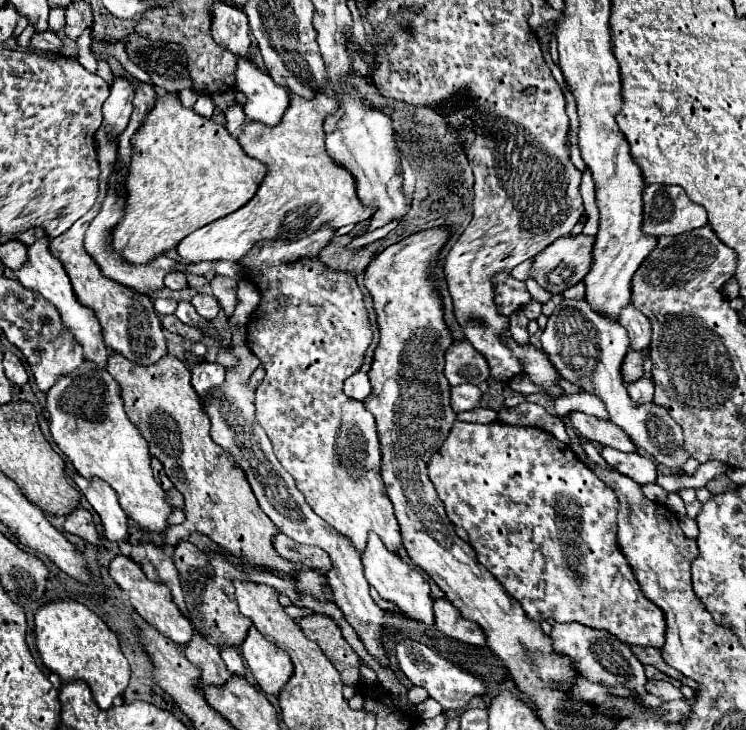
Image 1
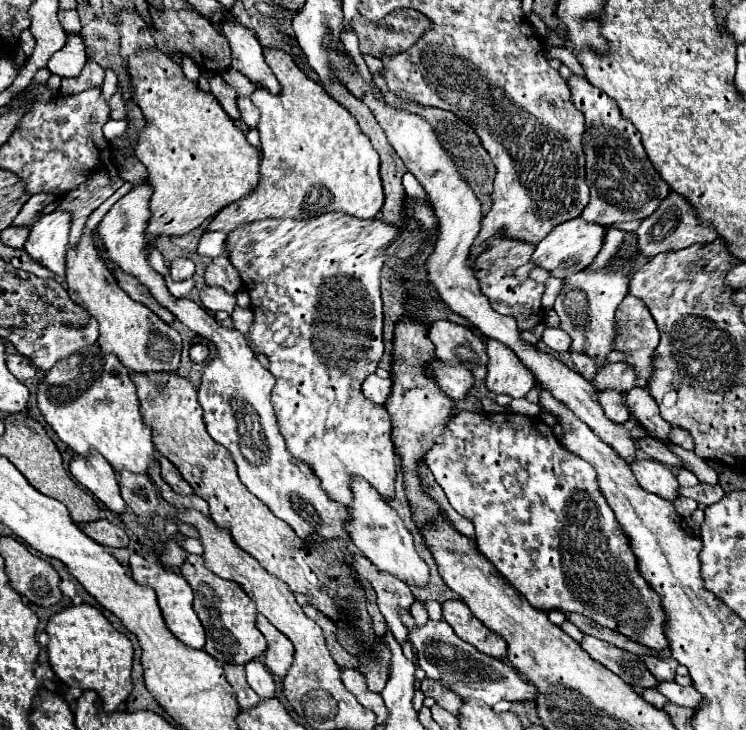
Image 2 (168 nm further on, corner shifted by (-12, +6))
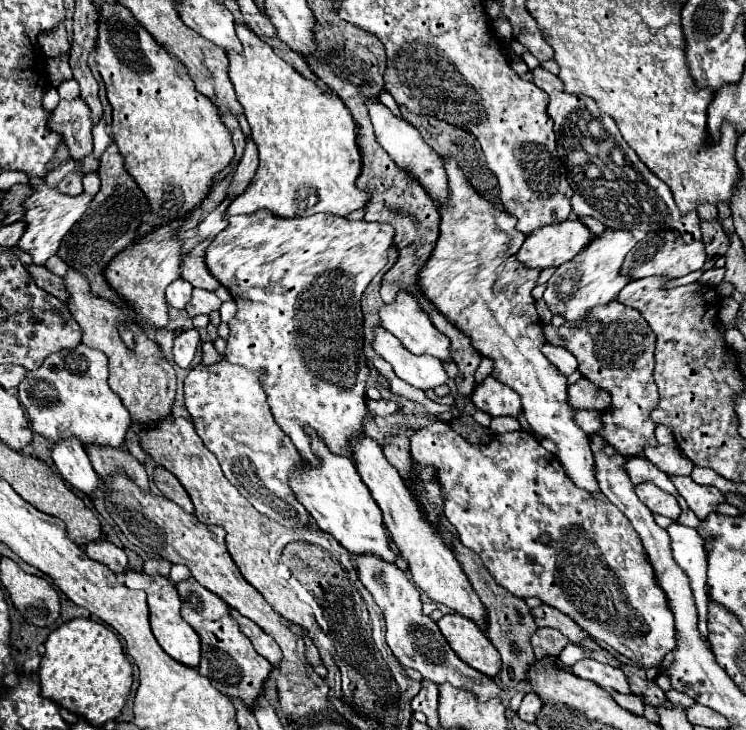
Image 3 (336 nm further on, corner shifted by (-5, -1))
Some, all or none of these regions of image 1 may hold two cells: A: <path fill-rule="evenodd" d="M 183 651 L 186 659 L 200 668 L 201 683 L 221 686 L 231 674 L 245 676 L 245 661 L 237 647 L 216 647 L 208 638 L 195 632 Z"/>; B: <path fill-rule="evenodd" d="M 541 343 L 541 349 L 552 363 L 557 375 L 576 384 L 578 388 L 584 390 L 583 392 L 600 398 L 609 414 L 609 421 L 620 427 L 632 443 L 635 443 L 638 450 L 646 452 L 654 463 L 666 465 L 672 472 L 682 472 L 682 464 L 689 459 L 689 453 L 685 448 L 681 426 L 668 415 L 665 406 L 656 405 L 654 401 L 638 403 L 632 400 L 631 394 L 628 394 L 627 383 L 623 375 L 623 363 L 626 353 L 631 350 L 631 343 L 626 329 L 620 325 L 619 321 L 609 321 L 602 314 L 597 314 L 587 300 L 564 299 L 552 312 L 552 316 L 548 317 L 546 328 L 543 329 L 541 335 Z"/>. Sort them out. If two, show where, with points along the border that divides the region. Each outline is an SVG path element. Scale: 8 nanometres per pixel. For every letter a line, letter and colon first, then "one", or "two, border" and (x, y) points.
A: two, border (219, 647), (219, 656), (231, 673)
B: one

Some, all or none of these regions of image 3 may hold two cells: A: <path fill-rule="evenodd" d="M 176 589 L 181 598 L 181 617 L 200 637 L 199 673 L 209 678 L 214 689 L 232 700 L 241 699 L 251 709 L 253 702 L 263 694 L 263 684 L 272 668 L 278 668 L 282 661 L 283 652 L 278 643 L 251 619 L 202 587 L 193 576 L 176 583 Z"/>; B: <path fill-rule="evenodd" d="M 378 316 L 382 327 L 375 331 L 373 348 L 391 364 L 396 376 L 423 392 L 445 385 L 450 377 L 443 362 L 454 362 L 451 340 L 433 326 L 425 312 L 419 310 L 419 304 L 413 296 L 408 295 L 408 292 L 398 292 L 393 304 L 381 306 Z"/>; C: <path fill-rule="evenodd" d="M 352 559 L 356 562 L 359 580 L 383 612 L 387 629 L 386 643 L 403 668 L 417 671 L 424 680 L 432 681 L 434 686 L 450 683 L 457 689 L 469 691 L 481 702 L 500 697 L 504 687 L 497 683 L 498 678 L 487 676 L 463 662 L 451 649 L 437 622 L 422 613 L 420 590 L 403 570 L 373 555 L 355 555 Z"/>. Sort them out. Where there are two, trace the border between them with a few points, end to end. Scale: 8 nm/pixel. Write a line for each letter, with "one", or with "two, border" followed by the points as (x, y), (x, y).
A: two, border (231, 607), (229, 614), (236, 621), (238, 628), (248, 638), (253, 648), (272, 667)
B: two, border (381, 327), (384, 327), (415, 354), (431, 354), (442, 362)
C: one

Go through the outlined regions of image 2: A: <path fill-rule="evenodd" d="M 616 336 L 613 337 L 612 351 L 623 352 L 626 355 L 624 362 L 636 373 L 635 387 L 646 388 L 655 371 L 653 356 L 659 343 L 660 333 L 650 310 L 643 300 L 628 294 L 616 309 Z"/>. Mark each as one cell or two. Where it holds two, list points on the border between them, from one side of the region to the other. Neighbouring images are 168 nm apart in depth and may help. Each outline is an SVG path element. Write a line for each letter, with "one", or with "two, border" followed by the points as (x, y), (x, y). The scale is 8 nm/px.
A: one

